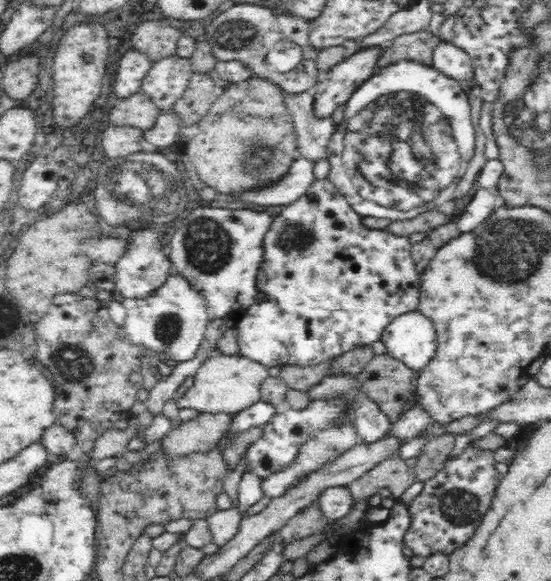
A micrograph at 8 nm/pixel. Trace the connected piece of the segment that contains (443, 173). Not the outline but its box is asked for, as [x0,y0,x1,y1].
[327,58,475,220]

